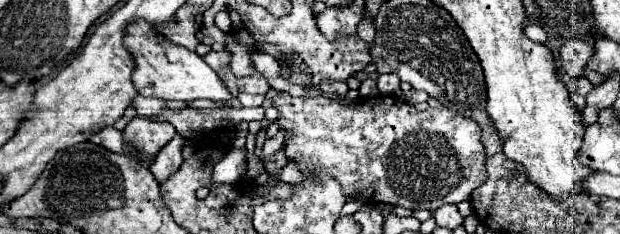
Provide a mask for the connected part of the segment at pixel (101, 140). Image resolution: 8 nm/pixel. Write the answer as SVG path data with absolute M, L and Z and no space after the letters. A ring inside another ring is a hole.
M104 127L104 129L98 131L94 137L90 137L90 141L96 143L96 145L106 147L106 149L110 149L110 151L116 151L116 153L124 153L124 149L128 149L128 147L124 145L122 133L120 133L118 129L114 129L114 127Z

